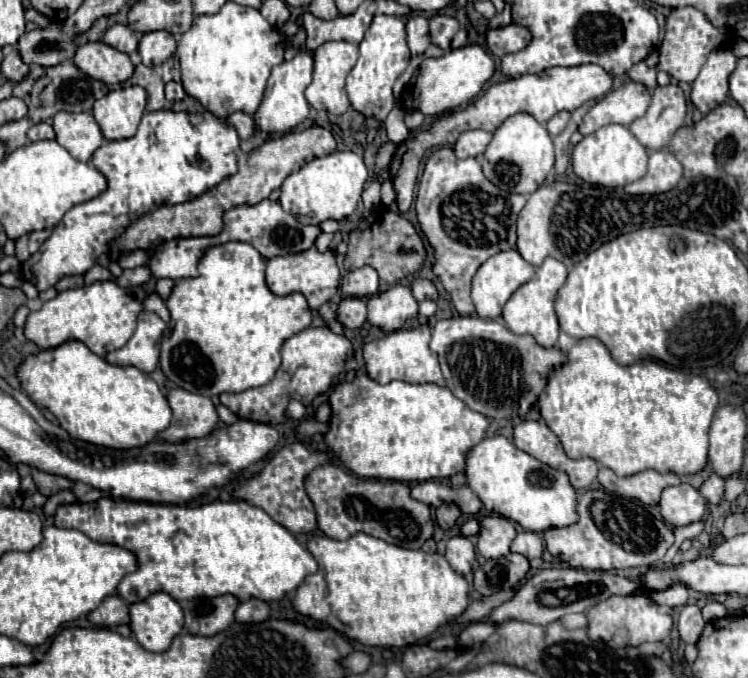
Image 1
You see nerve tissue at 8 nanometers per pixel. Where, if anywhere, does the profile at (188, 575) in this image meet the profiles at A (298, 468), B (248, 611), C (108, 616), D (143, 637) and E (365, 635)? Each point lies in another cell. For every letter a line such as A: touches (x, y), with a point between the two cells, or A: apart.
A: touches (267, 514)
B: touches (256, 598)
C: touches (122, 598)
D: touches (153, 593)
E: touches (311, 573)

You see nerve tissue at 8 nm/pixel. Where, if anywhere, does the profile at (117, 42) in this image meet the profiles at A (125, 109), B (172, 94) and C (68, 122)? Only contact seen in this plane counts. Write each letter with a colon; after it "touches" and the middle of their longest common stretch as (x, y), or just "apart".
A: apart
B: apart
C: apart

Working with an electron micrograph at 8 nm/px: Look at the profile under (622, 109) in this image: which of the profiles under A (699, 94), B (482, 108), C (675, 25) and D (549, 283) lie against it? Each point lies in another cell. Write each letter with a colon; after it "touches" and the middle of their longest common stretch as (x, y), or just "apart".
A: apart
B: touches (604, 94)
C: touches (640, 82)
D: apart

